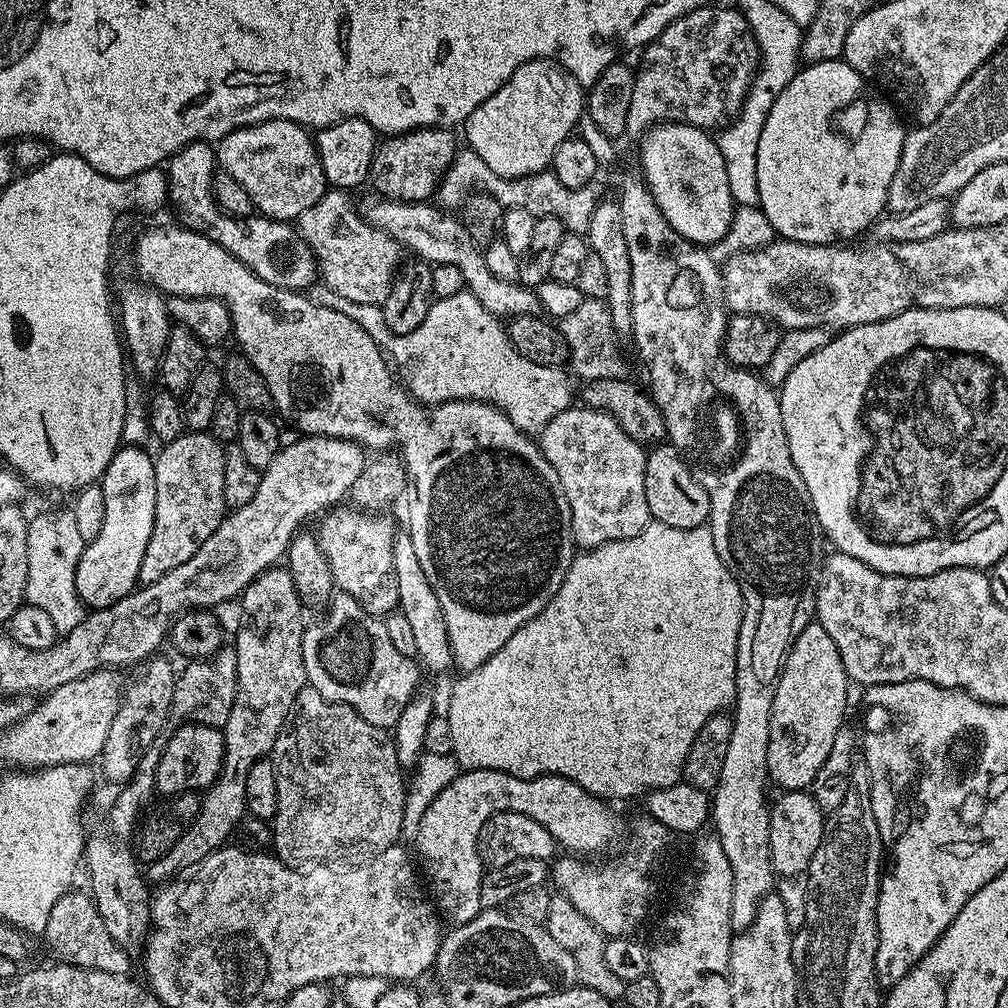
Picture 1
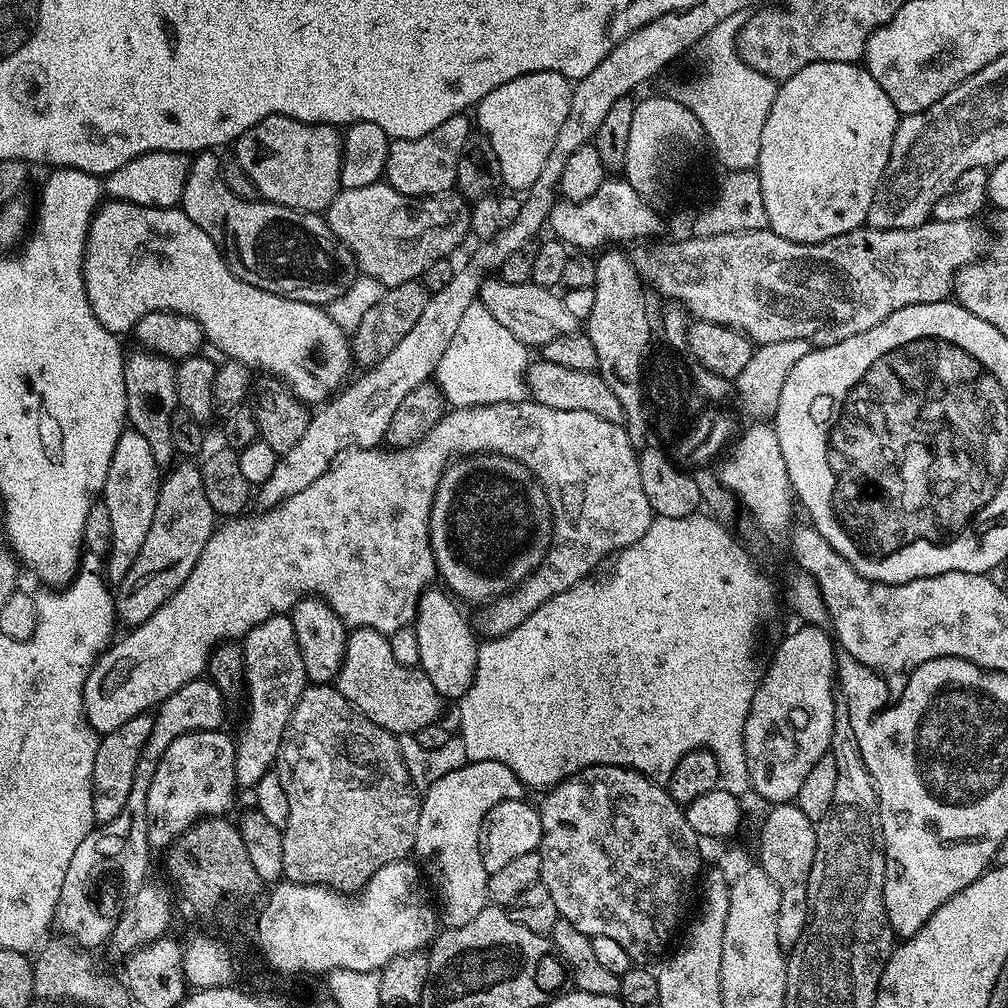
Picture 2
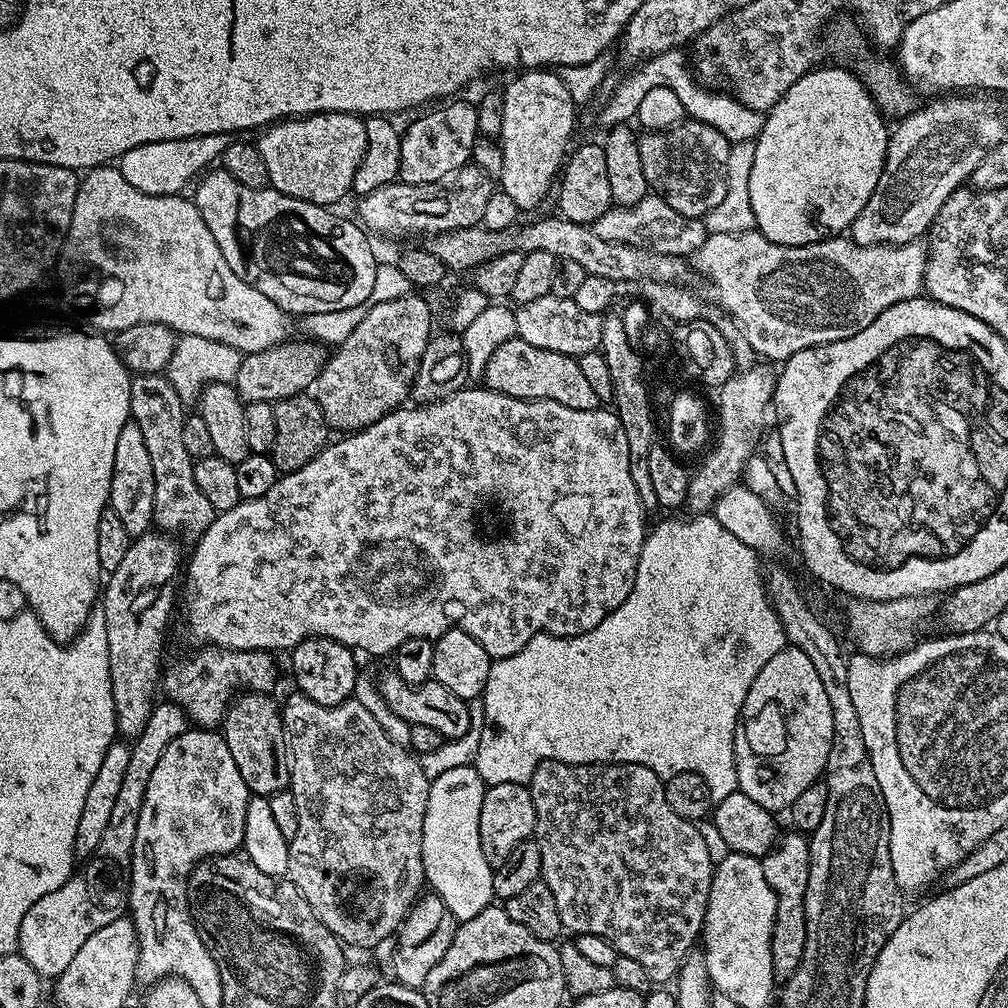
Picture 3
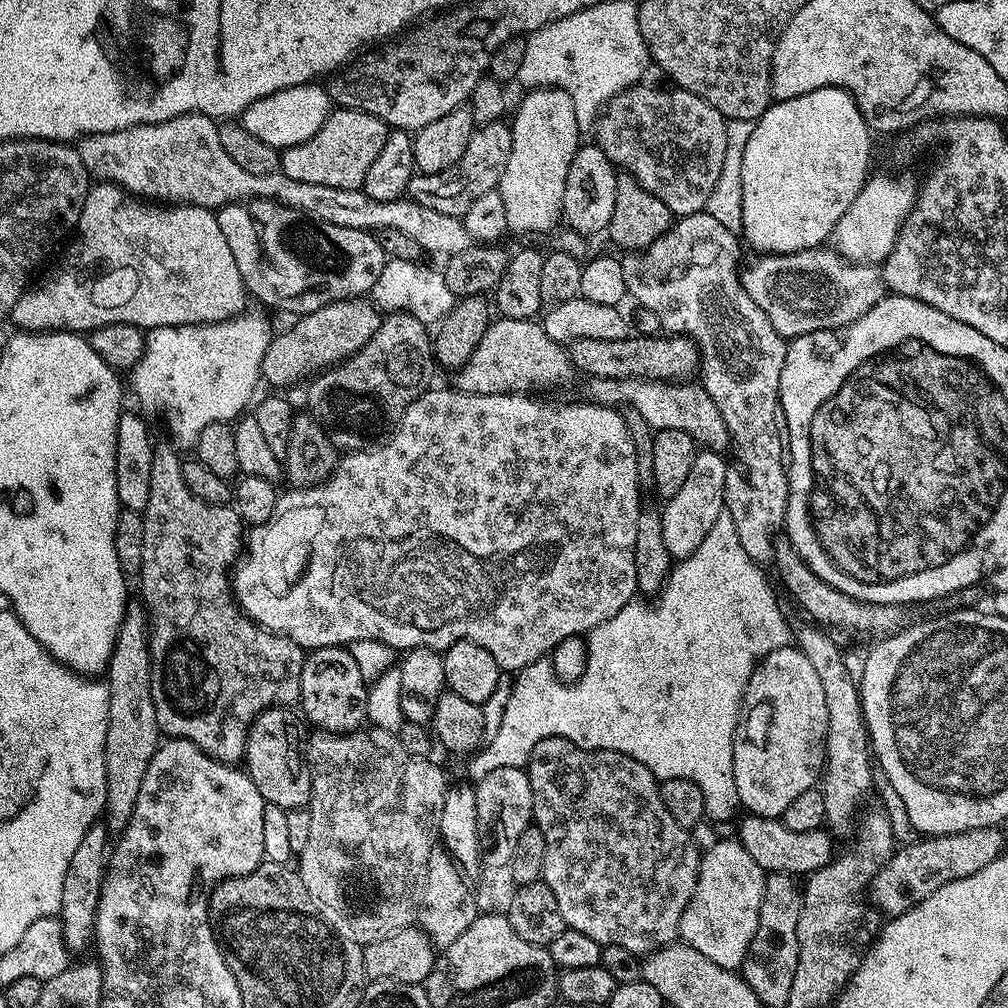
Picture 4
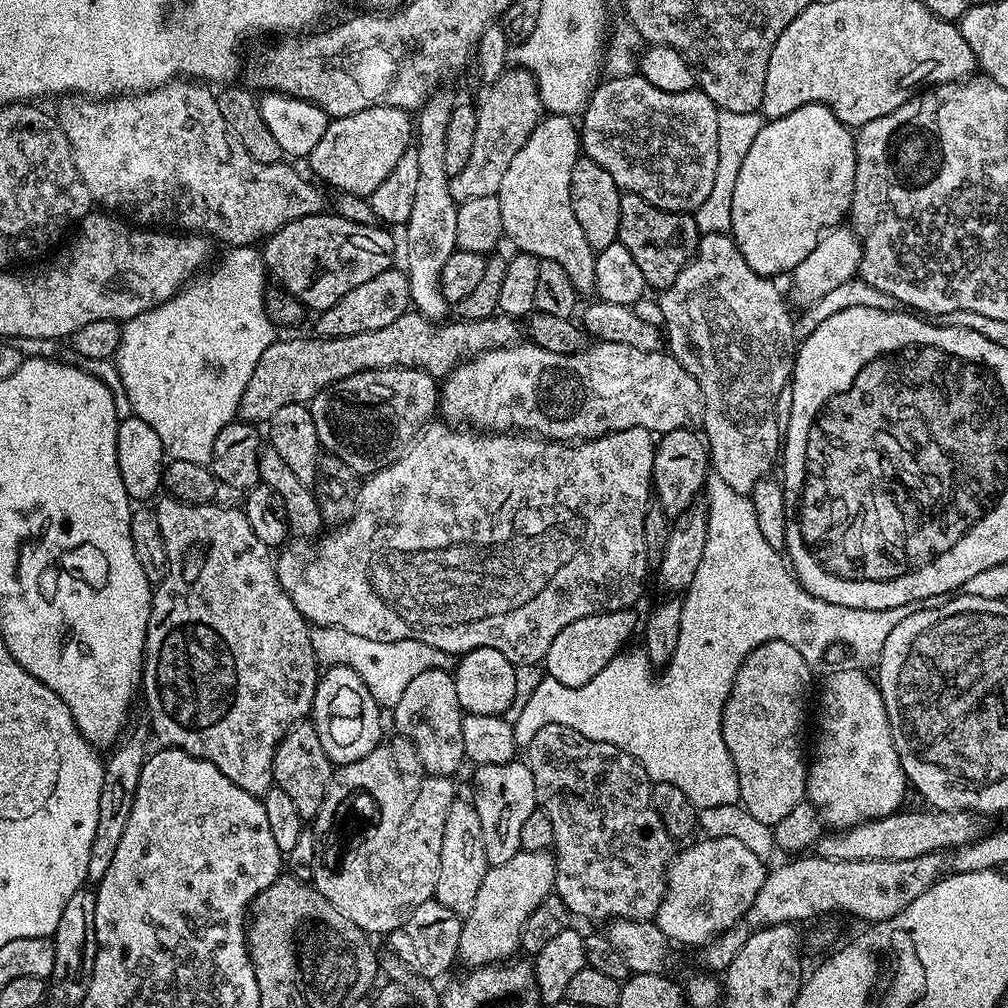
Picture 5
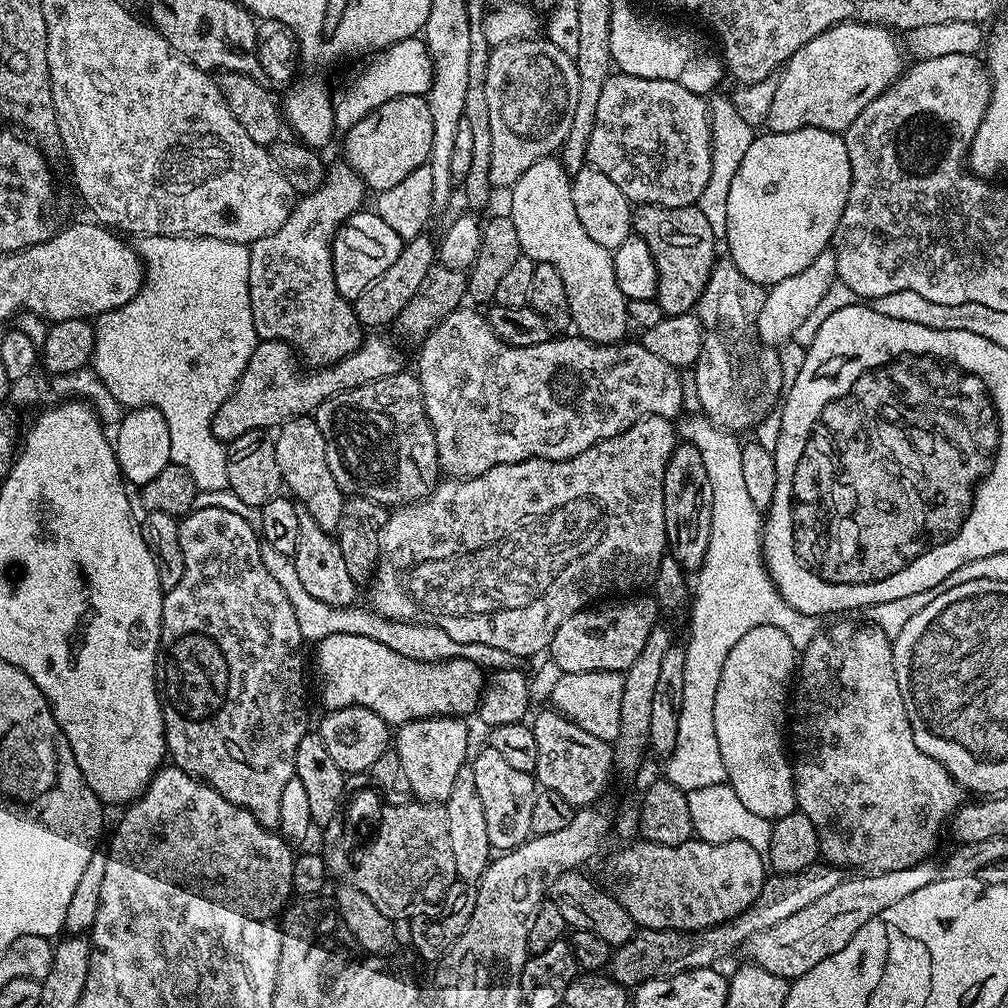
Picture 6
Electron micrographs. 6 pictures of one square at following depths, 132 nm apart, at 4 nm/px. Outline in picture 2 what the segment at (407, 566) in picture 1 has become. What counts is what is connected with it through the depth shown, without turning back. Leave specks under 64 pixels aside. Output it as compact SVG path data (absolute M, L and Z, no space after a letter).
M429 586L420 595L414 621L414 627L418 634L418 658L420 659L418 667L420 671L426 674L426 678L430 678L434 690L438 690L438 694L448 702L459 701L460 697L466 694L466 690L470 690L470 686L476 677L476 663L478 662L477 633L474 631L470 620L467 620L460 613L459 607L461 608L461 605L443 587Z

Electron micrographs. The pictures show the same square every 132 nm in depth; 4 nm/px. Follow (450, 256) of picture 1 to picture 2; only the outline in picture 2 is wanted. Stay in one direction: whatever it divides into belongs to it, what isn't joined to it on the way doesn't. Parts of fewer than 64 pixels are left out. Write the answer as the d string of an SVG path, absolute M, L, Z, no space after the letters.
M488 278L480 285L478 300L479 303L486 306L486 310L490 310L490 314L494 314L494 318L498 318L498 322L502 322L502 326L506 326L506 330L510 330L510 334L514 334L514 338L521 340L525 346L533 346L532 344L541 346L560 335L570 335L578 328L578 322L566 310L563 299L559 295L555 296L556 294L551 288L543 288L531 282L527 284L505 284L499 279Z

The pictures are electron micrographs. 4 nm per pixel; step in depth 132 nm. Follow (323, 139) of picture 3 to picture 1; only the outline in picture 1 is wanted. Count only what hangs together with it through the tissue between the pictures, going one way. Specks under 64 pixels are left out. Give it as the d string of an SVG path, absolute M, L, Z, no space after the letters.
M261 120L259 124L251 124L226 134L215 145L215 150L219 171L230 174L230 178L234 178L234 182L238 182L238 186L250 194L253 209L259 215L269 216L271 220L299 221L302 213L310 210L310 206L314 206L314 202L318 202L329 191L330 185L322 170L313 133L297 121Z

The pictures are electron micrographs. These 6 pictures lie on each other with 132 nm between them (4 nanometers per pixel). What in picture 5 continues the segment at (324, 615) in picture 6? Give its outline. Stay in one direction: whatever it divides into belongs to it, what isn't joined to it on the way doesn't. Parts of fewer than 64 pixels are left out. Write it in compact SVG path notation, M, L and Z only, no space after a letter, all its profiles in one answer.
M319 626L309 631L308 637L316 659L321 665L341 664L353 668L362 678L362 682L366 682L370 694L384 710L396 707L398 698L402 698L402 693L406 686L410 686L410 681L415 675L422 674L422 670L443 668L446 664L445 652L417 640L374 642L374 638L361 638L358 634L350 634L350 630Z

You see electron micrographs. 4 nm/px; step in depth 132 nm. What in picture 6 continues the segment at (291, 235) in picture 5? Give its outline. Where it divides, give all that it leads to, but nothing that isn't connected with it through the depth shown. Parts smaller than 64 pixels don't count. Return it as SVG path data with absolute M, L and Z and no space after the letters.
M361 210L343 224L336 232L336 237L332 240L332 269L334 270L334 282L338 286L338 290L347 298L349 302L355 301L358 294L362 294L362 290L366 290L366 286L370 286L370 282L374 282L382 274L386 274L386 270L390 270L390 266L398 259L398 254L402 254L405 241L398 234L394 234L394 230L390 230L390 226L386 226L386 222L382 222L382 218L376 216L375 211Z

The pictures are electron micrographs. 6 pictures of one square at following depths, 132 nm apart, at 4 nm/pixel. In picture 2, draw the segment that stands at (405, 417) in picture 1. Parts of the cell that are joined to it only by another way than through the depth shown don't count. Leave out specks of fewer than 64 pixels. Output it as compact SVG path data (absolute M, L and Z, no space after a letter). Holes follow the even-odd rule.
M105 199L92 215L88 227L84 285L94 318L98 318L106 330L131 333L136 323L151 312L177 312L189 316L202 326L205 341L218 346L227 359L242 362L249 370L261 368L269 372L272 375L269 377L290 386L293 394L309 406L319 406L337 395L349 379L348 367L354 364L349 333L342 331L328 311L321 305L270 294L258 286L250 286L250 282L242 282L216 249L210 234L206 234L202 226L194 226L179 206L155 208L129 200ZM477 452L470 456L457 458L440 475L428 523L428 537L432 543L432 553L436 559L436 571L439 579L441 581L444 579L443 587L457 601L463 602L465 605L468 603L476 604L475 606L487 606L499 600L501 596L507 596L509 592L519 588L543 564L545 556L548 555L548 548L552 545L552 511L548 495L529 468L522 466L514 458L503 456L501 452Z

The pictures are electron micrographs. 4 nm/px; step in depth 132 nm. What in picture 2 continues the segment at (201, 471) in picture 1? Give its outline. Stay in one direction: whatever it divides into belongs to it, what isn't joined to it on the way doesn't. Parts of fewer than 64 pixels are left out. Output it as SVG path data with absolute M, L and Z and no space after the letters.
M173 463L160 481L158 506L154 506L154 519L150 521L146 542L142 542L142 550L138 550L134 566L126 570L126 578L119 580L117 588L120 589L115 589L115 615L119 619L121 616L128 626L146 622L146 618L150 618L150 614L161 608L179 590L182 582L190 578L190 570L194 570L206 542L217 527L218 517L202 486L200 464Z

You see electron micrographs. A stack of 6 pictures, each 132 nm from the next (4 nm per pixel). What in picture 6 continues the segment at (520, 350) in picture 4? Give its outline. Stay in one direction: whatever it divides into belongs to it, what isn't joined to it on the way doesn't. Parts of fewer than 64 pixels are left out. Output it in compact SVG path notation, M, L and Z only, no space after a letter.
M368 334L346 358L322 368L296 368L298 356L292 345L281 340L260 340L250 362L238 378L234 390L222 402L212 419L212 434L222 442L230 442L250 430L272 430L294 416L307 416L326 398L382 378L405 371L404 352L388 336Z

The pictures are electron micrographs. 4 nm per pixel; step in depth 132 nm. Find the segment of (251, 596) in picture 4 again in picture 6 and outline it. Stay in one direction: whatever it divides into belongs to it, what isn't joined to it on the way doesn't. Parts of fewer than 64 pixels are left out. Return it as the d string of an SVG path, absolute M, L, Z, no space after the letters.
M643 416L641 420L634 422L614 438L598 442L590 446L590 450L582 450L582 454L574 458L523 460L494 466L477 476L441 479L423 498L407 506L397 507L380 529L380 557L376 559L374 565L374 575L370 580L372 589L368 592L367 603L372 611L386 617L387 620L415 621L417 618L423 618L441 628L446 634L450 634L454 642L482 643L508 651L519 658L536 656L543 648L544 651L551 649L552 639L558 626L562 626L562 622L566 622L570 614L581 612L583 608L611 597L608 596L611 592L632 594L635 593L632 592L635 588L654 580L659 563L668 552L664 517L664 479L670 454L676 449L677 443L678 432L669 417Z

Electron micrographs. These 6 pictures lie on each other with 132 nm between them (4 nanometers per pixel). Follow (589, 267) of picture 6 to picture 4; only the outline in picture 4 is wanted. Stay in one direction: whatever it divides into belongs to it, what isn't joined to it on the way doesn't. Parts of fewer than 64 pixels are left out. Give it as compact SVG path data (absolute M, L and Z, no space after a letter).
M534 88L527 95L516 108L516 117L510 120L512 149L498 190L506 205L506 222L513 233L551 233L562 220L566 174L570 162L574 162L574 154L582 147L582 133L578 118L574 118L570 94L557 88Z

